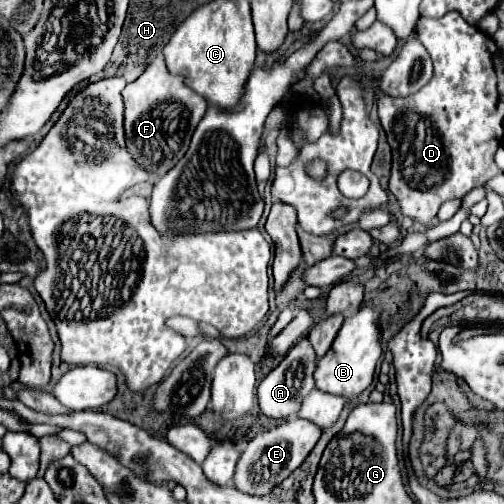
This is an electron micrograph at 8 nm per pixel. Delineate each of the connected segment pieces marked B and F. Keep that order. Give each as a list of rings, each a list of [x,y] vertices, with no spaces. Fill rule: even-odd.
[[[362,306],[354,316],[344,318],[344,324],[342,324],[334,344],[330,346],[326,356],[318,360],[318,366],[314,372],[314,380],[316,380],[318,390],[352,398],[372,384],[376,362],[382,356],[380,316],[382,316],[382,308]]]
[[[158,54],[144,74],[126,84],[124,96],[124,130],[126,146],[138,164],[164,176],[188,150],[192,132],[202,120],[208,102],[204,96],[192,92],[184,84],[184,76],[172,76],[164,64],[164,56]]]

